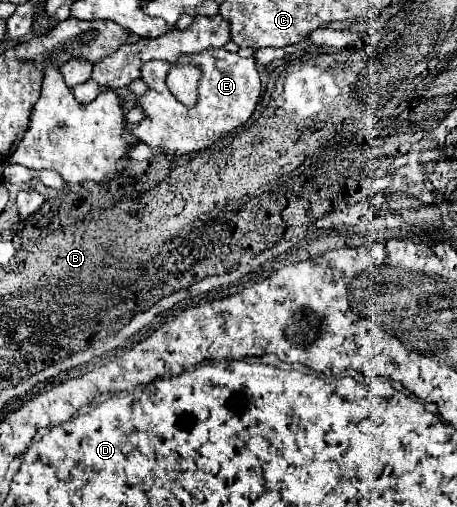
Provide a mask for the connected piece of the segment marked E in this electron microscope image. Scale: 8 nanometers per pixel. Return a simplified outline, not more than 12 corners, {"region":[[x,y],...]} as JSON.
{"region":[[181,54],[201,70],[197,104],[167,88],[171,62],[145,62],[133,136],[159,154],[209,148],[251,118],[253,58]]}

